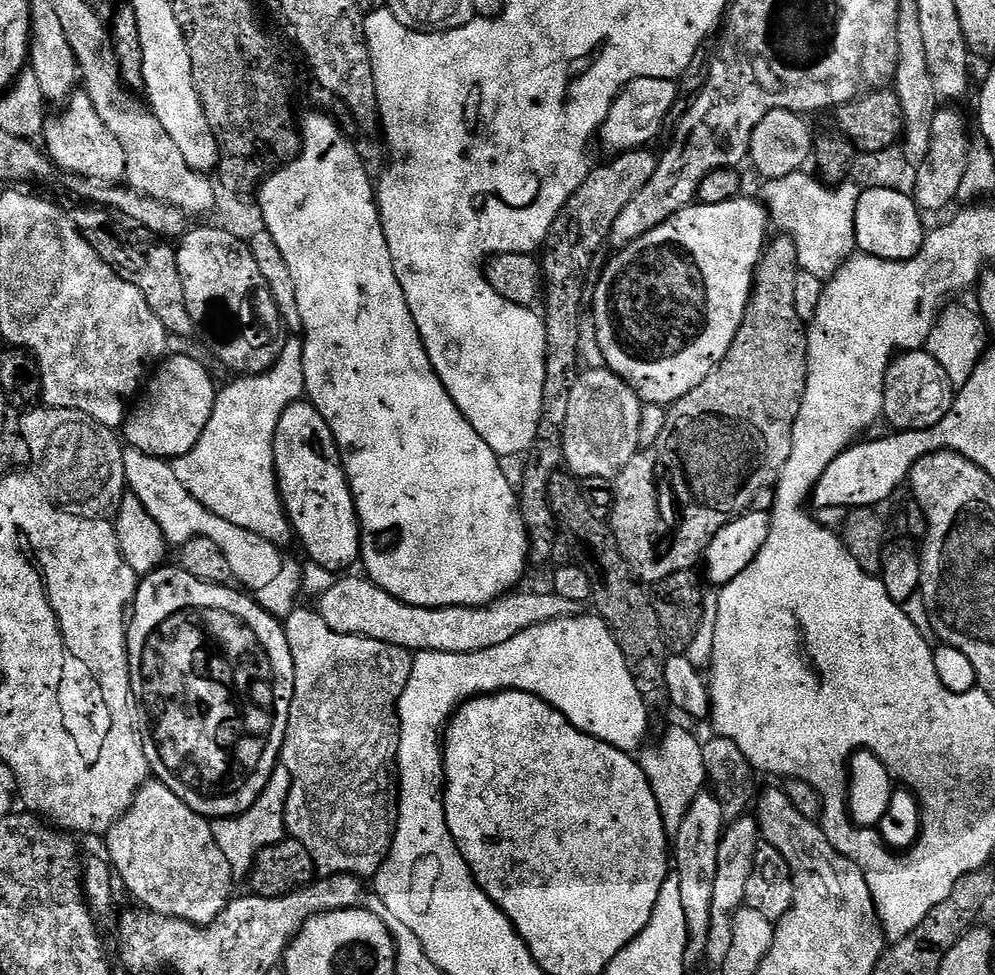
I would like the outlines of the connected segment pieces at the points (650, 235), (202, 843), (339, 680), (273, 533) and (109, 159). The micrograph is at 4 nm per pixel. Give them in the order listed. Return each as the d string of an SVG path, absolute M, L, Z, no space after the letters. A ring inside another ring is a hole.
M737 198L730 202L718 202L718 206L710 206L699 202L691 206L681 208L679 212L662 222L654 230L642 234L634 242L630 242L624 248L615 253L616 257L604 268L604 273L600 276L600 281L596 284L596 293L590 296L590 320L596 323L596 344L600 347L600 356L603 367L624 381L629 389L644 404L659 404L661 406L671 406L680 400L694 386L698 386L716 368L716 363L724 356L729 349L730 342L734 340L734 334L740 329L740 324L744 321L744 311L748 305L748 297L752 295L752 285L754 283L754 273L756 266L766 249L766 239L764 235L770 229L770 219L767 211L759 203L751 204L745 198Z
M145 782L136 789L132 804L123 809L116 823L107 829L107 859L128 892L149 912L170 919L188 920L197 926L208 924L220 911L221 901L204 900L216 880L212 825L186 806L168 787Z
M303 606L297 607L286 617L282 624L286 634L288 649L292 655L292 686L290 697L292 701L288 704L288 721L284 724L282 735L284 744L280 748L279 763L288 771L292 779L292 785L288 788L288 801L282 810L282 824L288 827L287 835L297 840L304 851L308 853L311 863L316 864L328 874L351 874L361 878L371 877L379 868L381 861L387 855L390 847L390 839L394 831L393 821L388 821L388 763L392 760L392 726L394 730L394 707L400 689L406 684L411 672L413 657L405 652L403 648L395 648L386 642L371 640L365 636L347 636L330 630L324 620L312 609Z
M289 335L284 341L278 358L272 367L264 372L244 374L215 393L211 401L212 413L206 422L204 433L198 438L195 446L185 456L179 456L171 461L172 472L178 482L185 487L190 496L193 496L205 510L213 512L218 518L240 526L242 530L252 531L271 544L279 545L284 535L289 535L290 525L288 517L282 507L276 483L276 469L272 462L272 439L276 433L276 426L280 415L291 404L297 403L302 396L304 367L302 354L304 341L299 335Z
M86 94L71 97L64 112L44 124L42 139L50 161L63 173L88 177L106 184L121 183L125 179L125 162L115 140L105 130Z

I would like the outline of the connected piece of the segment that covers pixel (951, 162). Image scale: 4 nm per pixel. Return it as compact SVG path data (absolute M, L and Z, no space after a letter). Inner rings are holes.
M944 106L936 110L931 118L931 131L928 134L929 144L924 161L917 167L917 184L914 186L912 199L917 209L928 212L940 212L960 192L961 180L968 169L968 136L964 133L964 120L955 112L955 107Z

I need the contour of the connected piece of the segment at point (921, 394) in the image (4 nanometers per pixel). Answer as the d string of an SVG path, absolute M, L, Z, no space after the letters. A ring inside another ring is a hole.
M925 350L901 352L889 364L884 374L883 419L889 420L893 429L913 432L922 420L933 419L945 405L945 376L939 364ZM941 406L941 408L940 408ZM940 408L940 409L939 409Z

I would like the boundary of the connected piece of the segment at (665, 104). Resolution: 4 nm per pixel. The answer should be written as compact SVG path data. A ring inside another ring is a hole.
M638 78L625 84L612 101L604 123L600 125L598 140L608 154L635 152L638 148L651 145L651 140L660 132L668 111L676 104L676 80L662 78Z

